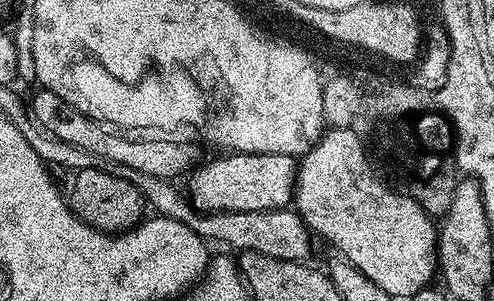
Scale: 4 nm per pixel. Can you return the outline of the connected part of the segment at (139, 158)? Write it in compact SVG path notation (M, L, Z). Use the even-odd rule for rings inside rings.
M36 89L36 94L30 96L29 107L33 116L41 120L44 128L49 128L60 140L71 144L74 148L81 148L84 152L91 152L96 156L103 156L105 160L113 160L115 164L125 164L125 168L134 168L136 172L145 172L145 176L157 176L168 180L178 179L192 169L196 161L195 150L191 146L178 146L176 139L171 136L143 136L140 142L130 142L128 135L108 128L104 123L90 118L73 105L61 100L57 92Z

